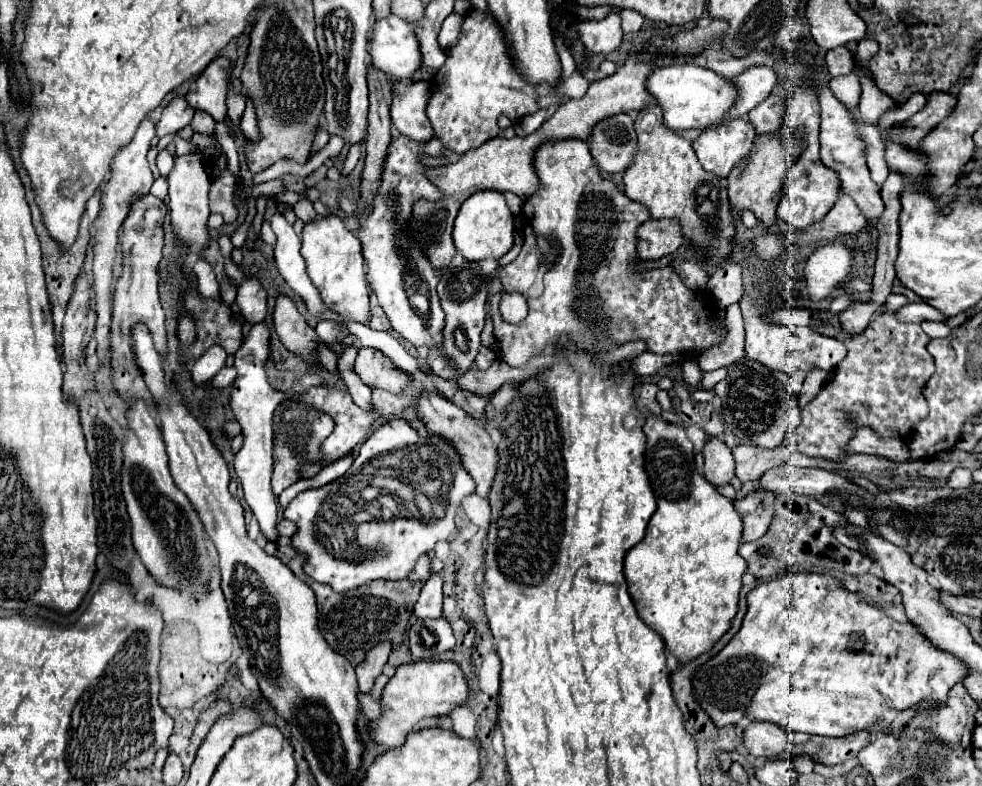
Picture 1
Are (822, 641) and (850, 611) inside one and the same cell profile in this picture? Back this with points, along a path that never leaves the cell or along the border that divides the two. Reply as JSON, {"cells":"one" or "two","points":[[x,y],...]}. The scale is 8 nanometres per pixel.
{"cells":"one","points":[[841,627]]}

